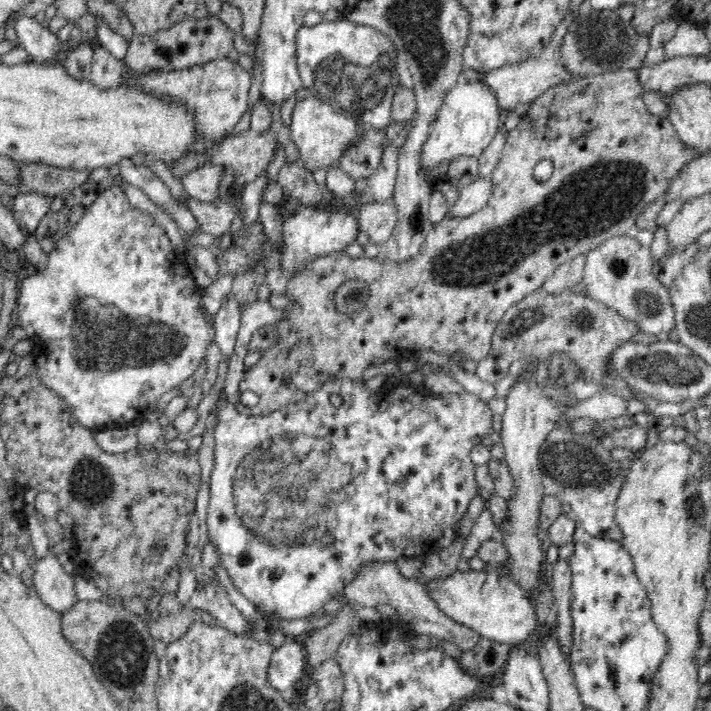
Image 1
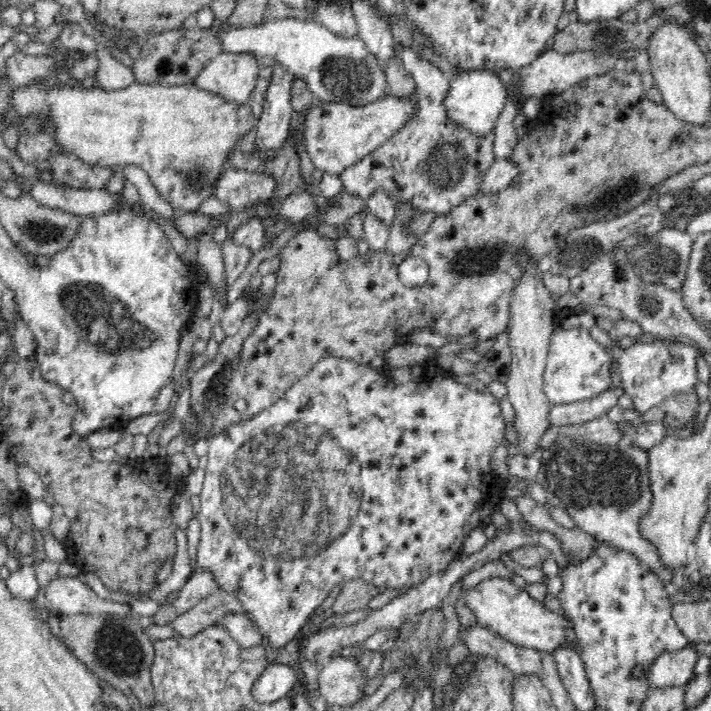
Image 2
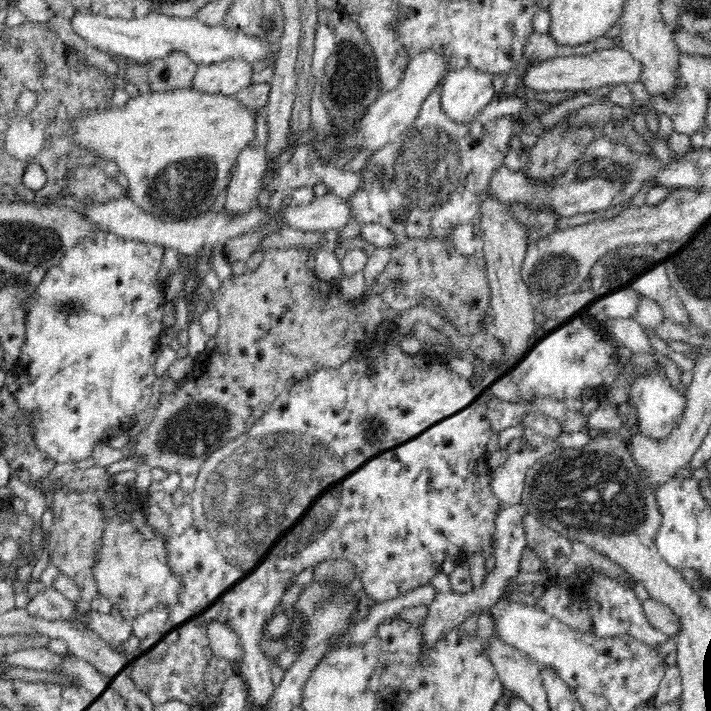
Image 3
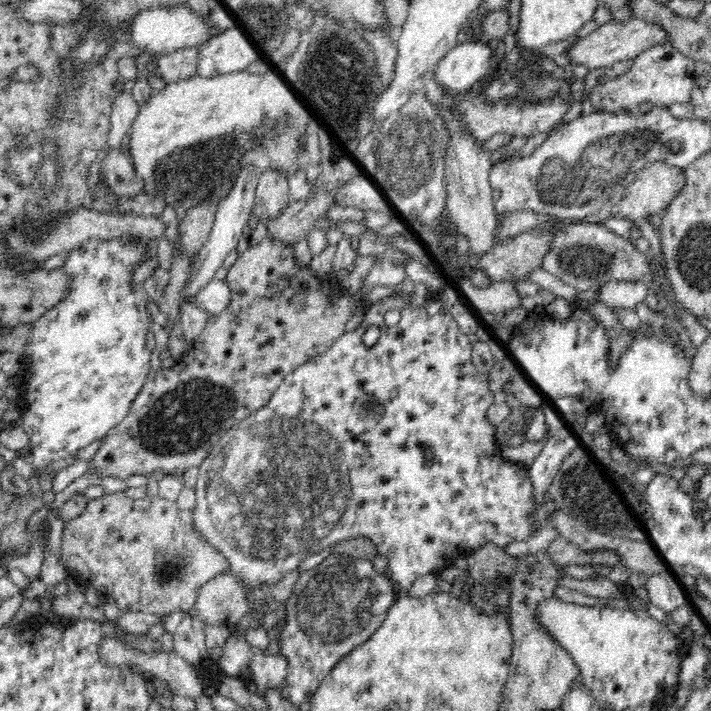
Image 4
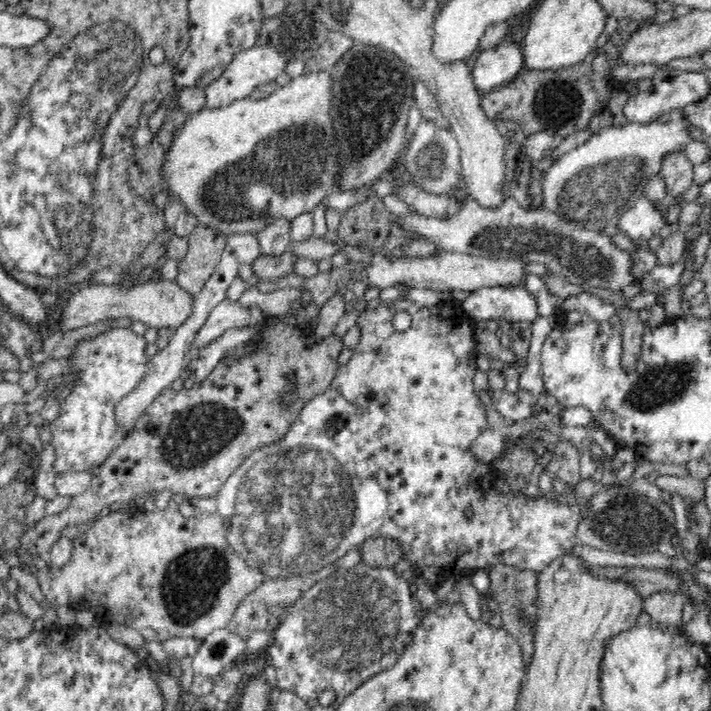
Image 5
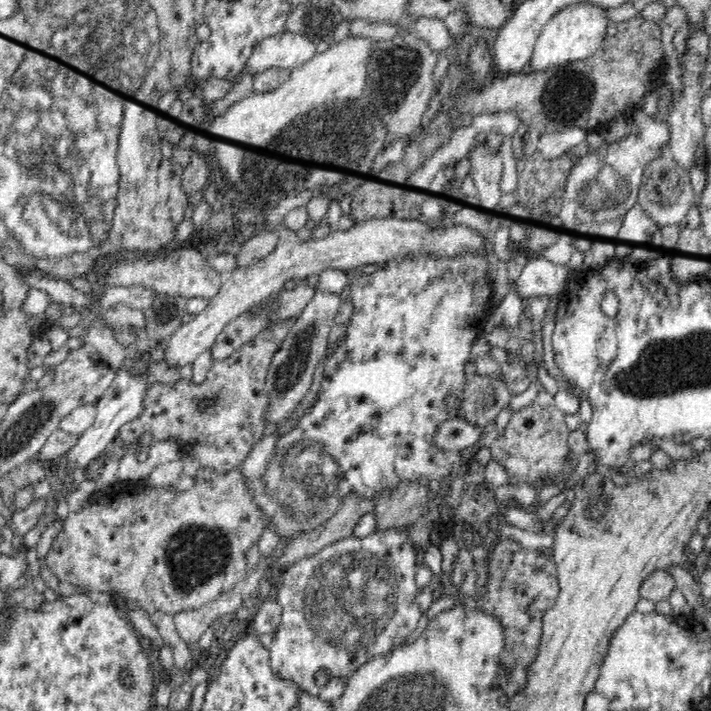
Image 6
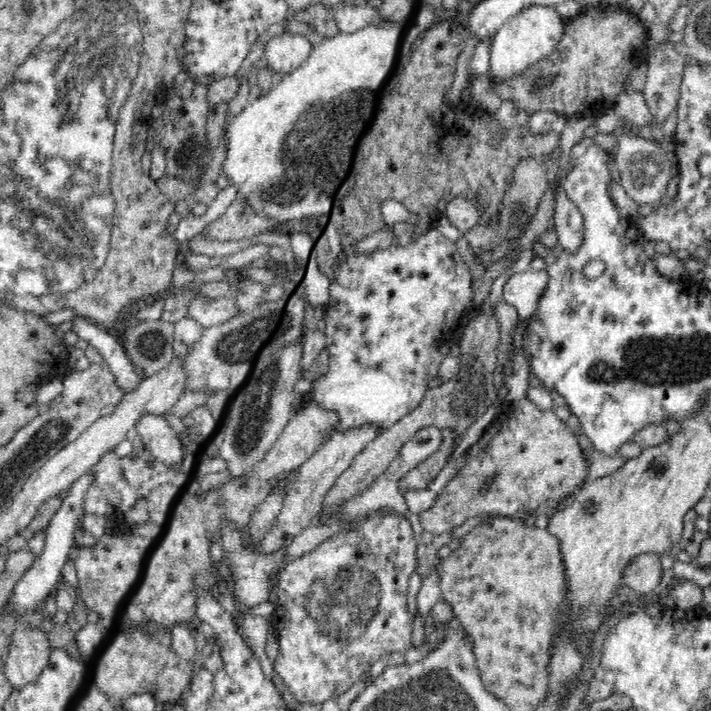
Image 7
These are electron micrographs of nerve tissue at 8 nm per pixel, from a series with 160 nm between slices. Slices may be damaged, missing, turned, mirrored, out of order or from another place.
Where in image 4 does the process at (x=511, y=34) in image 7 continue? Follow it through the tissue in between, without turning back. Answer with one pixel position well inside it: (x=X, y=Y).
(x=558, y=1)

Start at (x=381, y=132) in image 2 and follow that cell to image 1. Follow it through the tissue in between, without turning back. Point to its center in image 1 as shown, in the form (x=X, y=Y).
(x=322, y=134)

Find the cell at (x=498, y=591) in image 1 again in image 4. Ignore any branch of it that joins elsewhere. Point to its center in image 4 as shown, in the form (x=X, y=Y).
(x=625, y=658)

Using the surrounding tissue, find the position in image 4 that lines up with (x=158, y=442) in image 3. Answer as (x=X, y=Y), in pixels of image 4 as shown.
(x=156, y=433)

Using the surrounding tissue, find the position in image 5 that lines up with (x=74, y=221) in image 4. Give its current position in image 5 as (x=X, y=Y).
(x=85, y=245)

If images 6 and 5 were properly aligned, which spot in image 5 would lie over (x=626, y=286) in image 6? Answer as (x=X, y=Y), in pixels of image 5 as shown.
(x=615, y=307)

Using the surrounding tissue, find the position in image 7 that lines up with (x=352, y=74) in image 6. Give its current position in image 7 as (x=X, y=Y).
(x=345, y=78)

